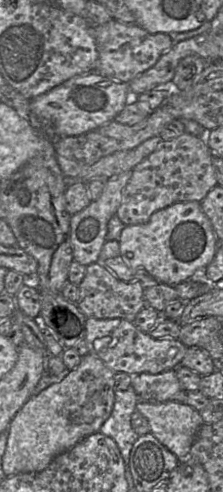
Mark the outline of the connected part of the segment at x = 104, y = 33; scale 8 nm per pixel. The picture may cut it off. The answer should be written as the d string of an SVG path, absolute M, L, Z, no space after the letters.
M115 19L93 26L98 60L95 71L118 82L129 83L153 67L159 58L174 45L174 39L167 33L151 34L139 25L126 24Z

